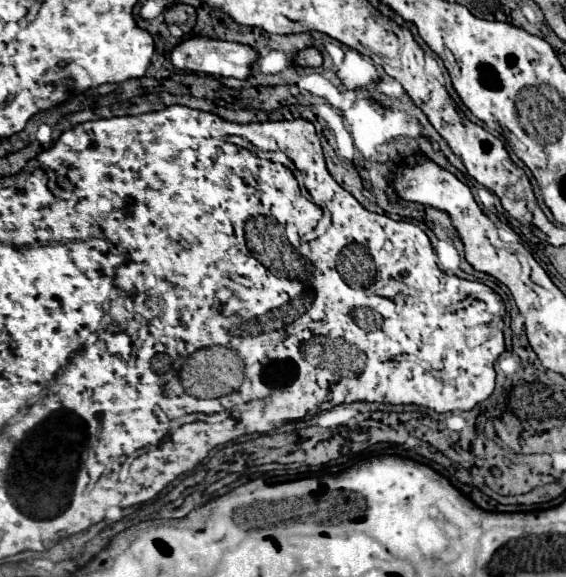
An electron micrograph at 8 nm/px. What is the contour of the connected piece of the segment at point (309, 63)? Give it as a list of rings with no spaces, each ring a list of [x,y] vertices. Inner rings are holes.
[[[306,49],[306,51],[302,51],[300,55],[298,55],[298,59],[296,59],[296,63],[298,65],[306,65],[306,67],[320,67],[322,65],[322,55],[316,51],[316,49]]]

